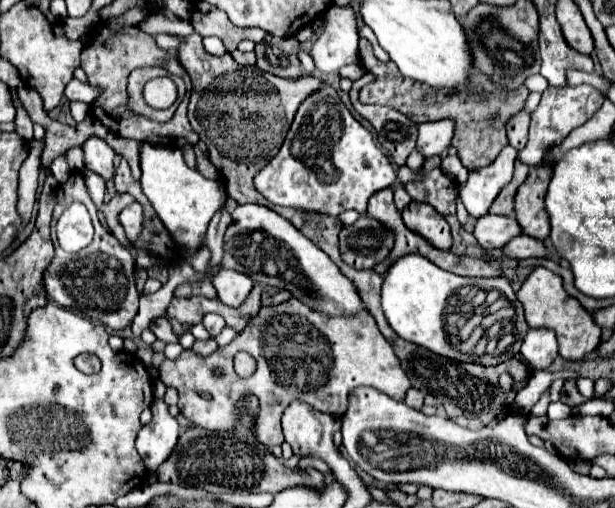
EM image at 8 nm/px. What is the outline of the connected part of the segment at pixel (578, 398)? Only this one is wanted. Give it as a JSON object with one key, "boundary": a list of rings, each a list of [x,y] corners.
{"boundary":[[[571,380],[571,396],[565,396],[565,398],[561,398],[565,404],[569,404],[571,408],[577,408],[577,406],[581,406],[581,404],[585,404],[587,402],[587,398],[585,396],[581,396],[581,392],[577,390],[577,384],[575,384],[575,380]]]}

